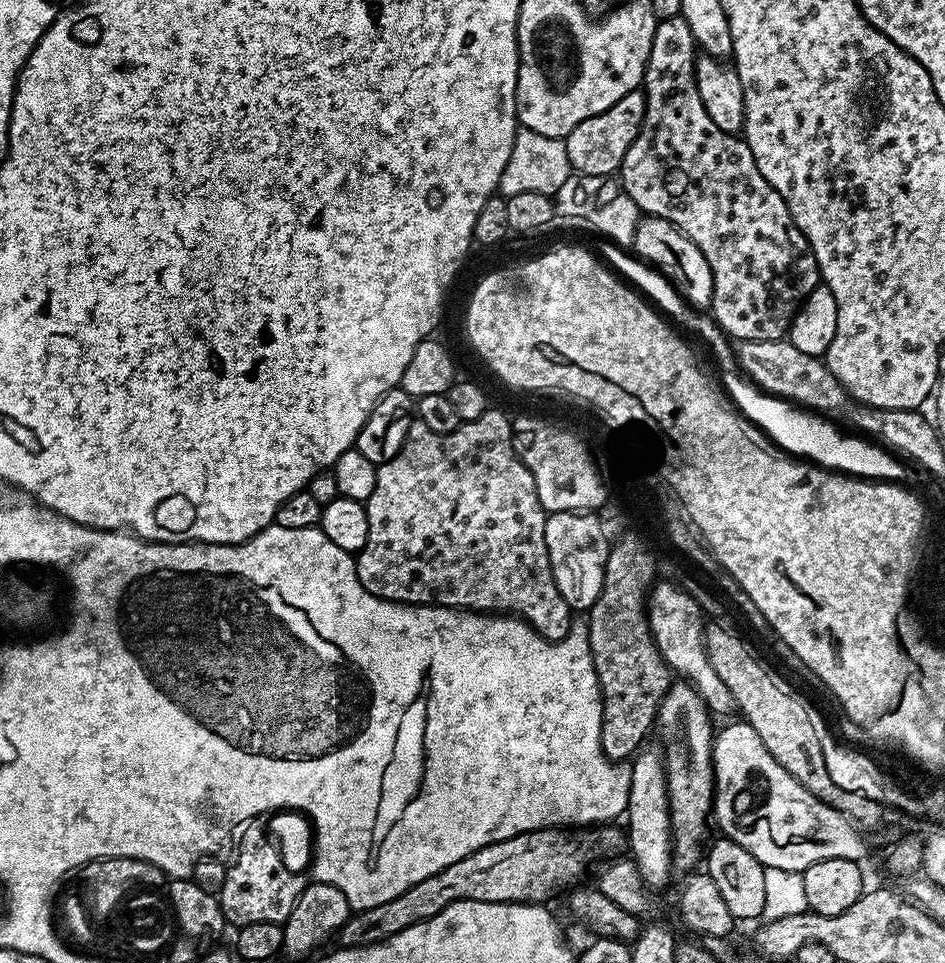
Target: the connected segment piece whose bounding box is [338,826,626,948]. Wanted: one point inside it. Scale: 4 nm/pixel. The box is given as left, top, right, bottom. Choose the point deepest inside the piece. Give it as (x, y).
(528, 869)

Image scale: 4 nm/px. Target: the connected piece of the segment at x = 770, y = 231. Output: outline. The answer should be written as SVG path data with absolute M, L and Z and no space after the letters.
M682 17L657 23L642 81L646 114L638 138L634 138L626 158L622 158L618 179L641 213L670 222L702 250L714 280L710 316L724 335L736 342L782 340L800 305L815 288L821 287L820 267L782 194L762 178L748 143L739 135L718 130L710 114L706 114L694 78L697 55L696 39Z

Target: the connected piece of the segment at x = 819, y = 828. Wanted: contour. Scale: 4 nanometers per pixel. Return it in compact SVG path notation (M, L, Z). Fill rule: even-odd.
M737 722L737 724L728 724L721 732L719 729L715 733L712 741L712 775L716 781L716 791L714 793L715 827L717 824L722 830L720 832L725 837L732 839L734 842L740 844L740 846L744 846L765 868L790 870L791 872L802 874L807 868L814 866L814 862L826 862L830 858L842 858L843 860L860 862L863 861L863 856L867 854L868 844L864 841L865 833L857 825L853 824L848 817L843 816L837 808L830 806L826 802L822 802L814 794L810 794L810 790L806 790L806 786L802 786L802 782L798 782L798 778L794 778L789 772L782 770L782 766L778 766L778 762L774 760L774 754L770 754L770 750L766 750L766 746L762 746L762 738L758 738L758 733L754 730L754 726Z

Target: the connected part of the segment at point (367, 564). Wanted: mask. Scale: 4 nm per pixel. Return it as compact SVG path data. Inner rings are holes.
M490 406L482 414L482 418L465 420L450 434L434 434L430 426L420 419L413 419L410 430L406 430L406 442L402 442L402 450L390 458L390 462L379 465L376 469L374 494L366 501L370 534L366 538L366 546L356 556L356 573L370 590L370 594L380 596L384 600L395 600L398 604L434 604L438 608L459 608L481 614L511 614L527 620L529 626L542 638L561 640L566 638L572 629L574 619L573 609L568 607L566 598L558 590L554 582L554 574L550 566L550 554L546 550L546 522L542 502L538 498L538 486L534 486L534 474L526 470L526 466L518 458L512 448L512 420L504 412L499 412L496 406Z

